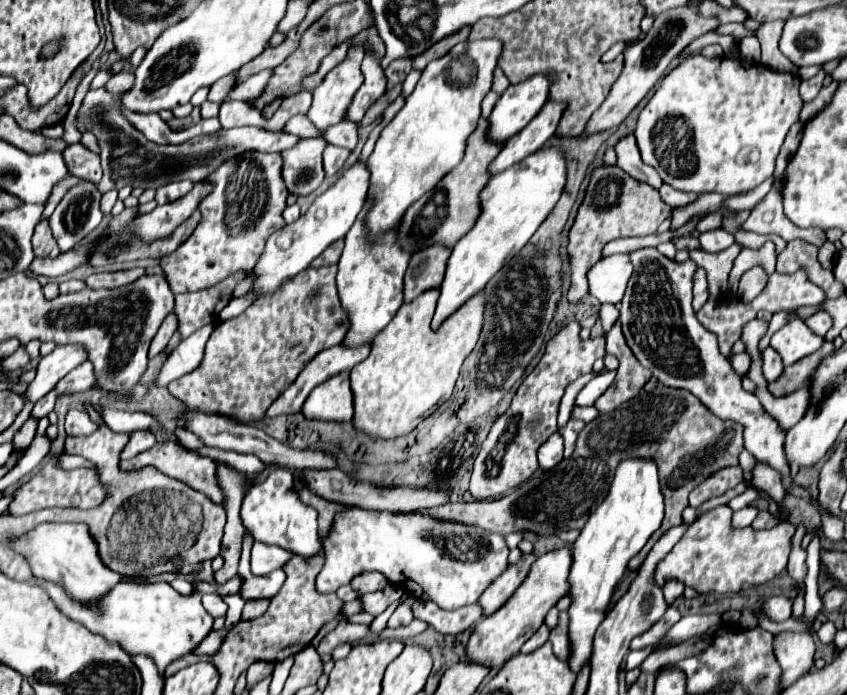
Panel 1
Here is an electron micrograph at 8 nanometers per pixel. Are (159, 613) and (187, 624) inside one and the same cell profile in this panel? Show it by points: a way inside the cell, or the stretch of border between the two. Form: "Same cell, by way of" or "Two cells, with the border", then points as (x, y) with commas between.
Same cell, by way of (172, 620)

